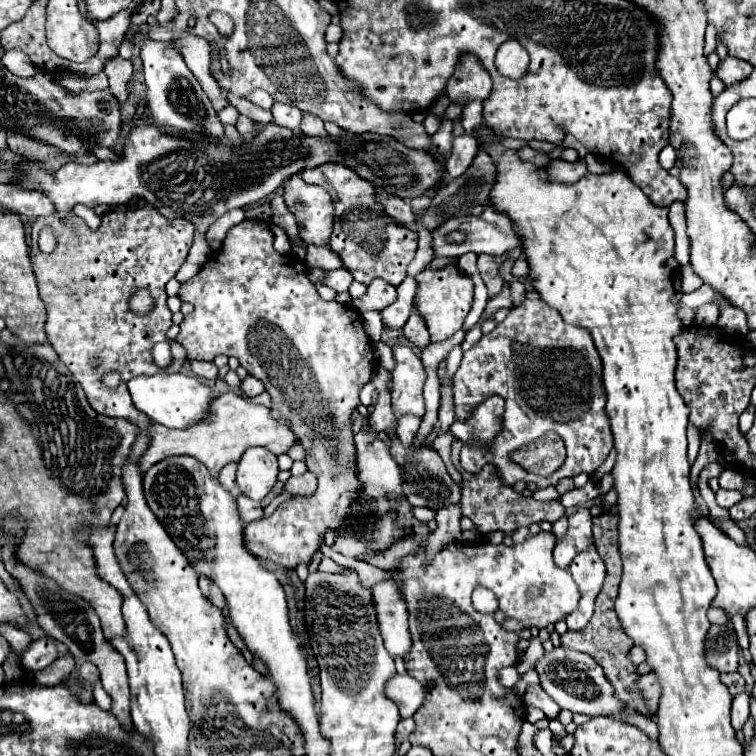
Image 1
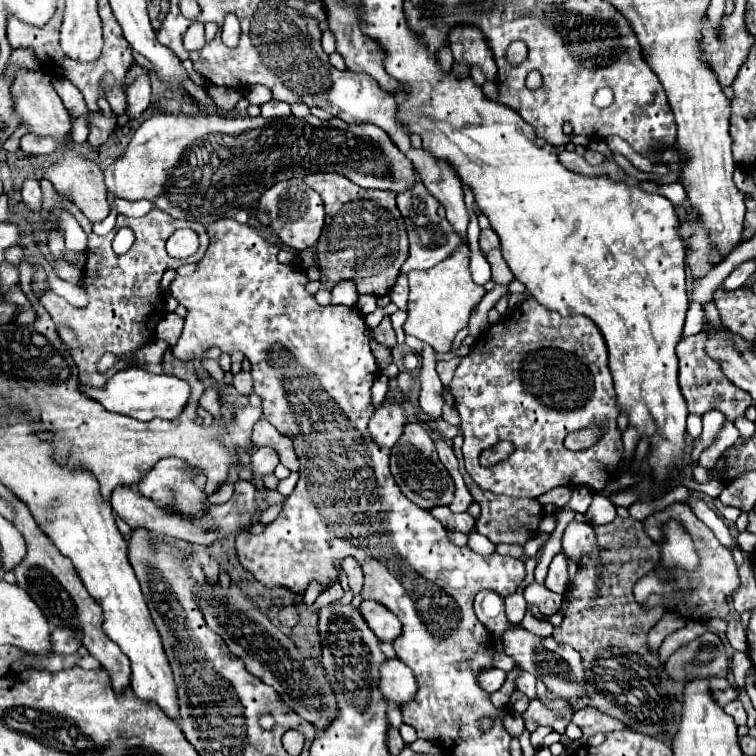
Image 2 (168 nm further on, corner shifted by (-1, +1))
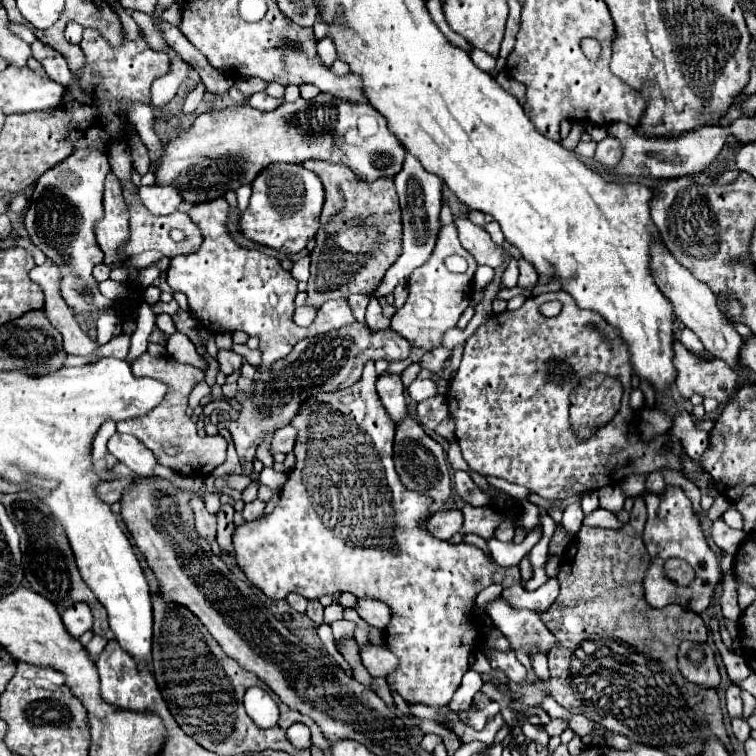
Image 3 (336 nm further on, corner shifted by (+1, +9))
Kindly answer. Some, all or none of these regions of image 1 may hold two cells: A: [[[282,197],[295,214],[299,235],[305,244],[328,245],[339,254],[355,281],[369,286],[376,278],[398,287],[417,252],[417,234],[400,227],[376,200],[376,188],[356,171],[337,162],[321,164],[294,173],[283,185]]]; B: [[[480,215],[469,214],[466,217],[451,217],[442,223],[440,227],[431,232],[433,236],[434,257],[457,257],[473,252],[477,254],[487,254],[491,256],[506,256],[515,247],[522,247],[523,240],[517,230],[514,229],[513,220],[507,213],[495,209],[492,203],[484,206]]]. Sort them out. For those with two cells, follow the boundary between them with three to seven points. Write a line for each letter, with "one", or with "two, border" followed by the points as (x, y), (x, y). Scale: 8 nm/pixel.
A: two, border (300, 173), (308, 183), (320, 184), (331, 199), (333, 228), (328, 244)
B: one

